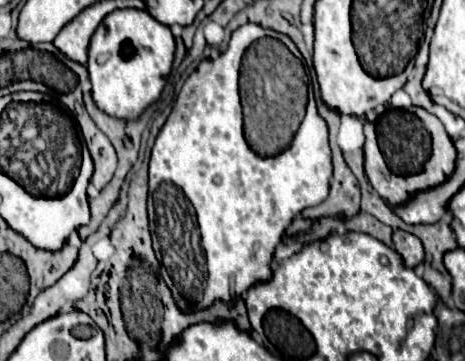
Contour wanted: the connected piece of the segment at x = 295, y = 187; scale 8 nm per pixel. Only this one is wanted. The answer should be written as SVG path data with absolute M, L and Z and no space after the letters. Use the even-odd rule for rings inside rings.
M245 24L231 34L227 52L217 60L203 60L183 84L173 112L161 128L151 152L149 190L155 190L163 180L177 184L189 198L197 216L199 228L195 224L185 224L183 252L183 258L189 258L191 274L201 272L201 276L191 276L191 280L203 278L207 258L209 280L197 310L205 310L217 300L231 304L253 284L271 280L273 270L267 246L261 250L263 262L257 262L261 238L277 238L279 246L291 220L305 208L319 206L329 194L333 170L331 152L327 124L319 118L317 106L309 106L305 124L301 124L301 132L297 132L297 140L293 140L293 148L281 152L277 160L257 160L257 156L245 148L245 140L241 140L243 116L237 90L239 64L249 44L269 34L271 30L267 28ZM235 258L237 262L233 262ZM235 264L245 264L247 268L243 268L241 274L231 274ZM231 276L237 278L233 280Z

